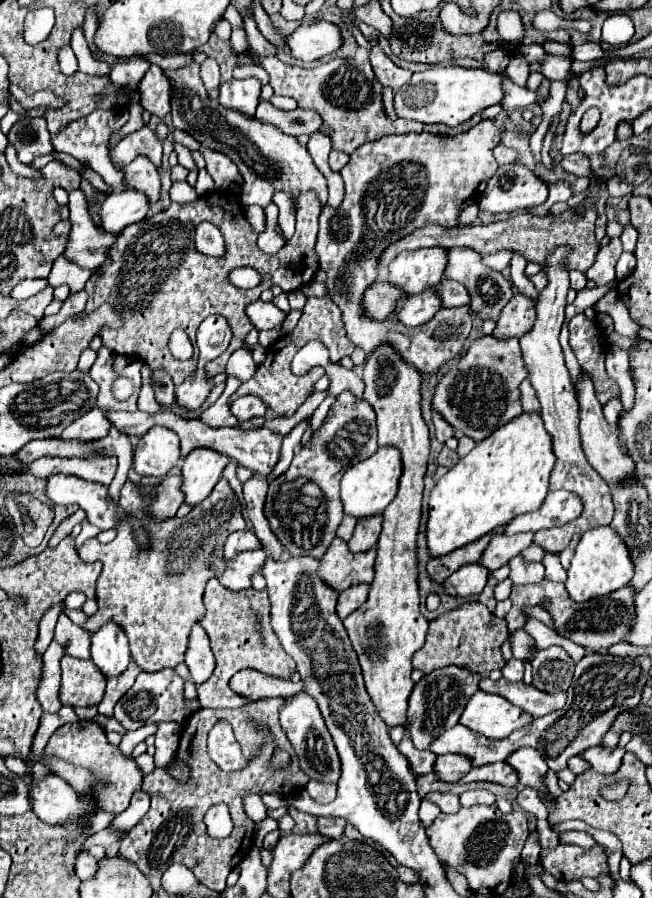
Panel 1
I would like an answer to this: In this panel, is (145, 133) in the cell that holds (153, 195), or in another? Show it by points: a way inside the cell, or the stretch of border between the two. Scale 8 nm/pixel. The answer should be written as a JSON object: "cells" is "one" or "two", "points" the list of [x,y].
{"cells":"two","points":[[120,167],[123,165],[128,165],[138,156],[146,156],[148,160],[151,160],[159,168]]}

